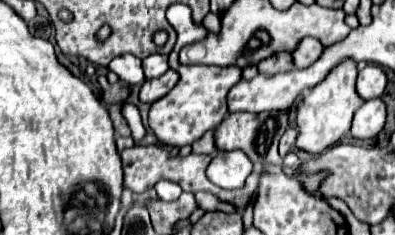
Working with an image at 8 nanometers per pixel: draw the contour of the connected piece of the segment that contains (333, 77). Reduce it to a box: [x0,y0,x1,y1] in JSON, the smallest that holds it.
[296,58,362,154]

